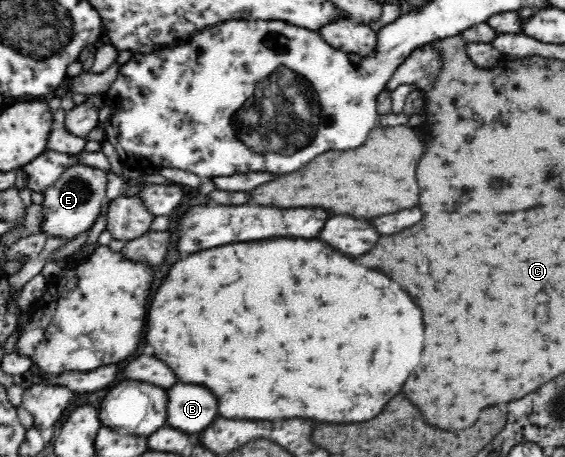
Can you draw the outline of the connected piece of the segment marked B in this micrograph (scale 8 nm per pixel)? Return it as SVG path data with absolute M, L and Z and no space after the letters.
M176 384L168 396L168 420L174 428L194 434L206 430L218 418L218 398L204 386Z

